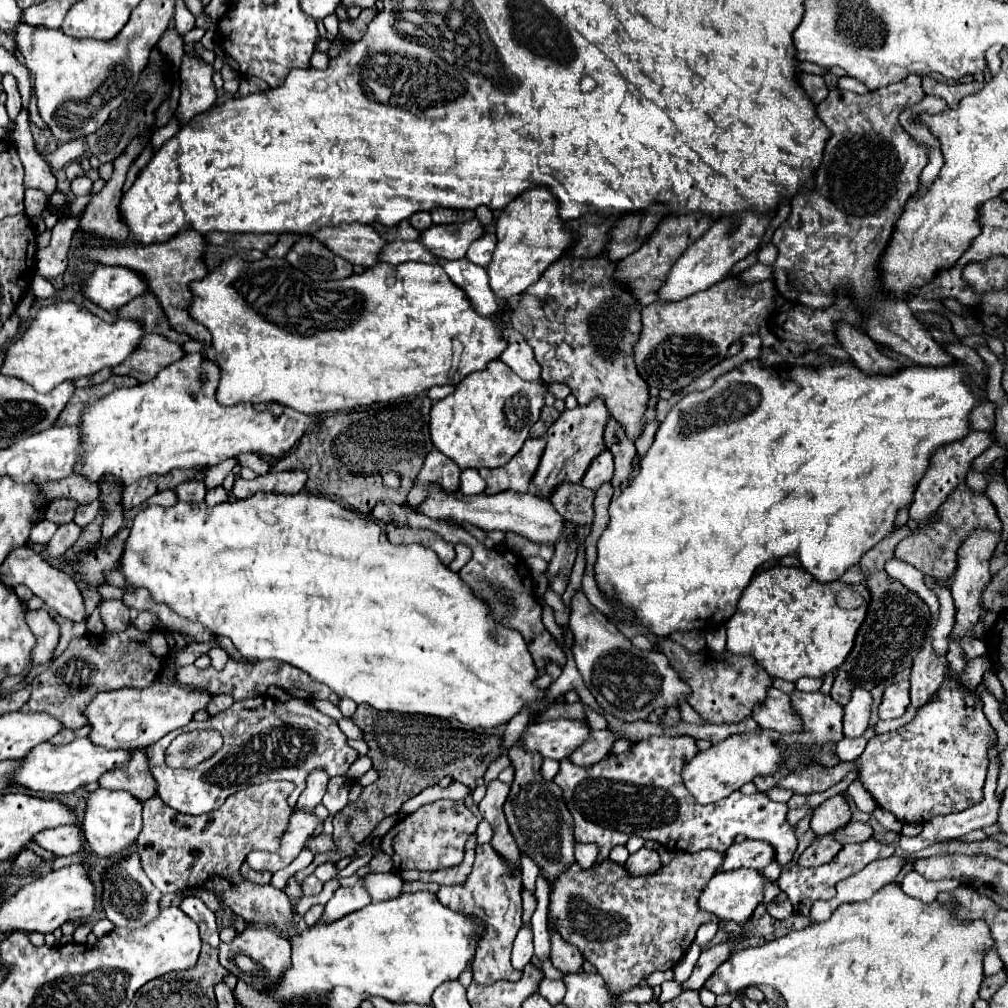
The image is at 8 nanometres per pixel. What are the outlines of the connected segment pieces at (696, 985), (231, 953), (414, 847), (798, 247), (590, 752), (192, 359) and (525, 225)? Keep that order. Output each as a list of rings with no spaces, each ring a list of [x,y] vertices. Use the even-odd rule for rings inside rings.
[[[723,943],[723,945],[705,949],[697,959],[691,977],[685,983],[681,983],[681,989],[683,991],[685,989],[701,989],[705,985],[705,981],[711,977],[711,973],[717,969],[717,965],[721,965],[725,959],[729,959],[731,947],[733,947],[733,943]]]
[[[259,925],[247,927],[243,933],[237,933],[231,943],[221,943],[219,945],[219,963],[229,973],[233,973],[235,977],[245,979],[245,981],[257,985],[257,989],[267,989],[269,985],[273,985],[273,981],[277,981],[277,977],[281,977],[281,973],[285,971],[285,967],[289,967],[289,959],[291,959],[289,939],[283,937],[281,933],[269,929],[269,927],[259,927]],[[235,955],[247,955],[247,957],[251,957],[251,961],[255,963],[255,969],[251,973],[243,973],[241,969],[237,969]]]
[[[441,799],[429,805],[423,805],[411,815],[405,815],[381,843],[381,851],[393,859],[395,871],[419,869],[419,871],[437,871],[451,869],[463,861],[465,843],[477,829],[475,815],[463,805],[463,801]]]
[[[909,75],[905,81],[865,95],[853,95],[851,91],[833,88],[829,97],[817,105],[819,117],[825,119],[825,125],[833,135],[827,141],[823,163],[815,171],[815,187],[811,191],[801,191],[791,201],[789,219],[773,235],[773,245],[779,251],[779,257],[773,263],[773,283],[787,301],[803,303],[813,309],[829,307],[833,303],[833,291],[845,289],[855,297],[857,305],[869,311],[865,313],[865,327],[873,341],[889,345],[893,351],[909,357],[915,365],[947,367],[955,363],[955,357],[949,355],[943,345],[933,341],[927,327],[915,319],[907,303],[901,299],[889,299],[879,291],[881,287],[877,271],[879,257],[891,239],[893,227],[901,217],[907,199],[917,191],[919,175],[929,161],[927,151],[913,143],[897,121],[897,115],[915,101],[921,101],[921,97],[925,97],[921,89],[921,77]]]
[[[609,729],[591,731],[589,739],[583,745],[579,745],[567,759],[573,765],[579,765],[579,767],[587,767],[587,765],[599,763],[609,753],[613,741],[615,741],[615,735]]]
[[[199,353],[183,355],[179,361],[161,369],[151,381],[139,383],[135,387],[121,387],[113,393],[101,397],[97,403],[89,403],[81,411],[79,431],[81,431],[81,449],[77,451],[75,473],[83,475],[91,483],[99,483],[103,475],[117,477],[123,485],[131,485],[149,475],[167,475],[173,469],[207,469],[215,467],[225,459],[231,459],[239,453],[261,453],[279,457],[289,451],[305,433],[321,425],[319,417],[305,417],[295,409],[285,407],[283,415],[275,419],[271,413],[257,413],[253,405],[233,405],[223,409],[215,399],[217,389],[217,367],[211,361],[201,361]],[[201,375],[207,375],[207,381],[201,381]]]
[[[529,189],[521,197],[513,199],[501,211],[495,223],[495,235],[497,247],[491,263],[487,265],[487,275],[489,287],[501,301],[525,293],[525,289],[533,285],[537,277],[541,277],[541,273],[571,245],[571,233],[563,229],[563,223],[557,217],[557,199],[549,189]]]

